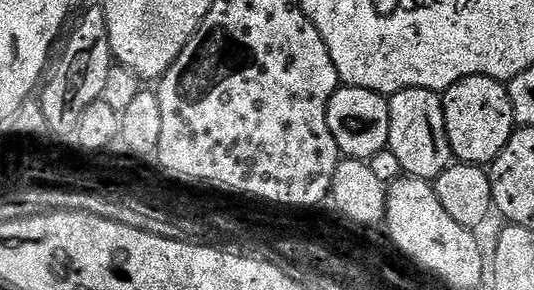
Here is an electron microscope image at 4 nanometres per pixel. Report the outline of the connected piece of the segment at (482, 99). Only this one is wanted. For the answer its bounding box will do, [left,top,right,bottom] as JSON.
[442,77,517,165]

